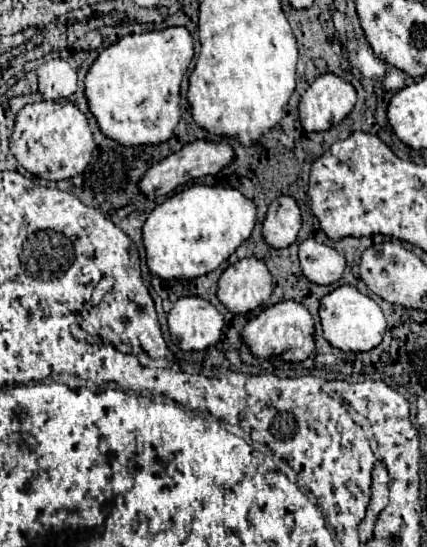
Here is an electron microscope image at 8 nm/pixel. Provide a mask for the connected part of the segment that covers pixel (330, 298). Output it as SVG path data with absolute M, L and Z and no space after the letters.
M342 285L322 297L320 301L320 321L324 329L324 337L330 341L332 347L338 347L340 351L370 351L382 343L382 335L386 331L386 319L382 309L376 305L374 299L360 293L352 285Z

